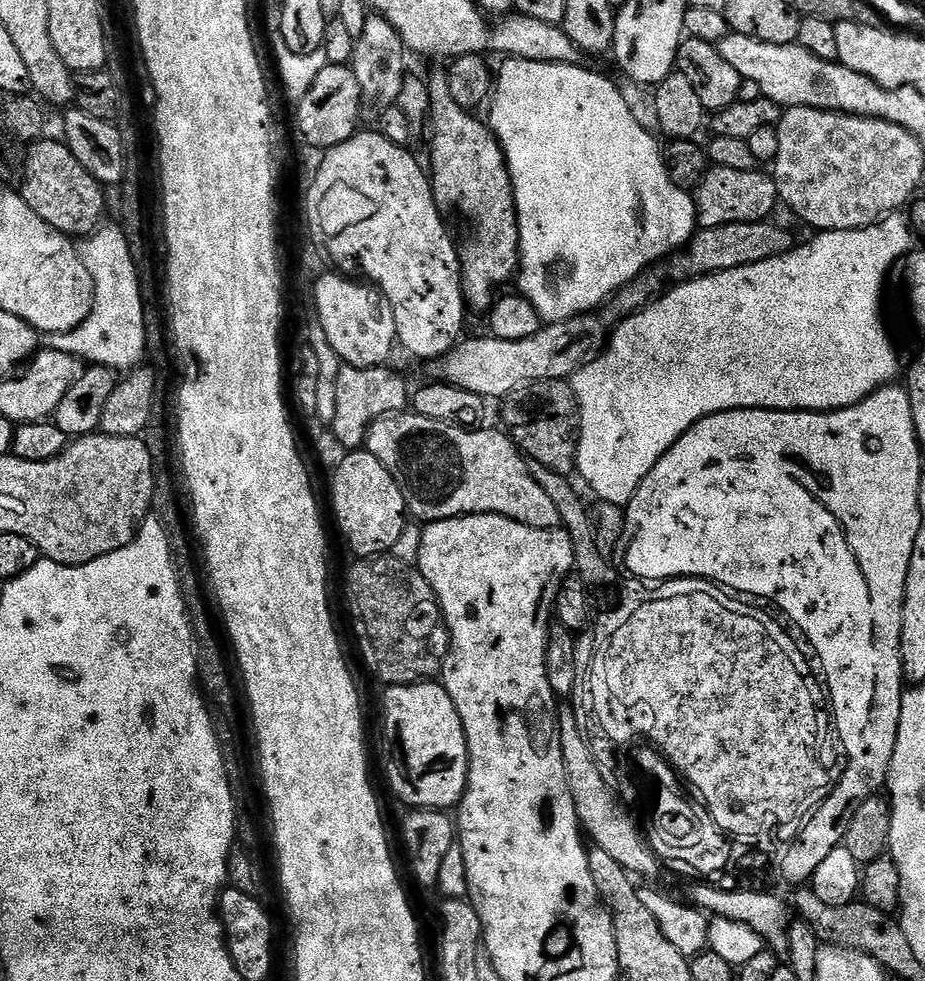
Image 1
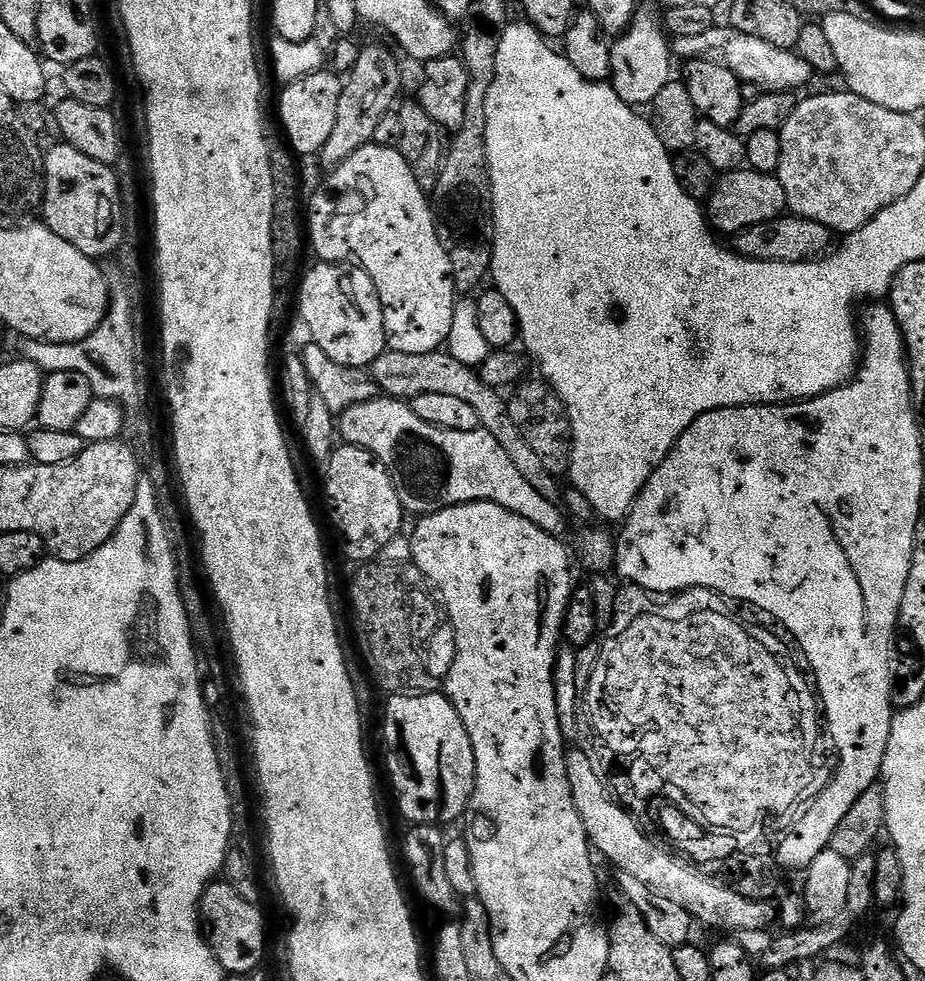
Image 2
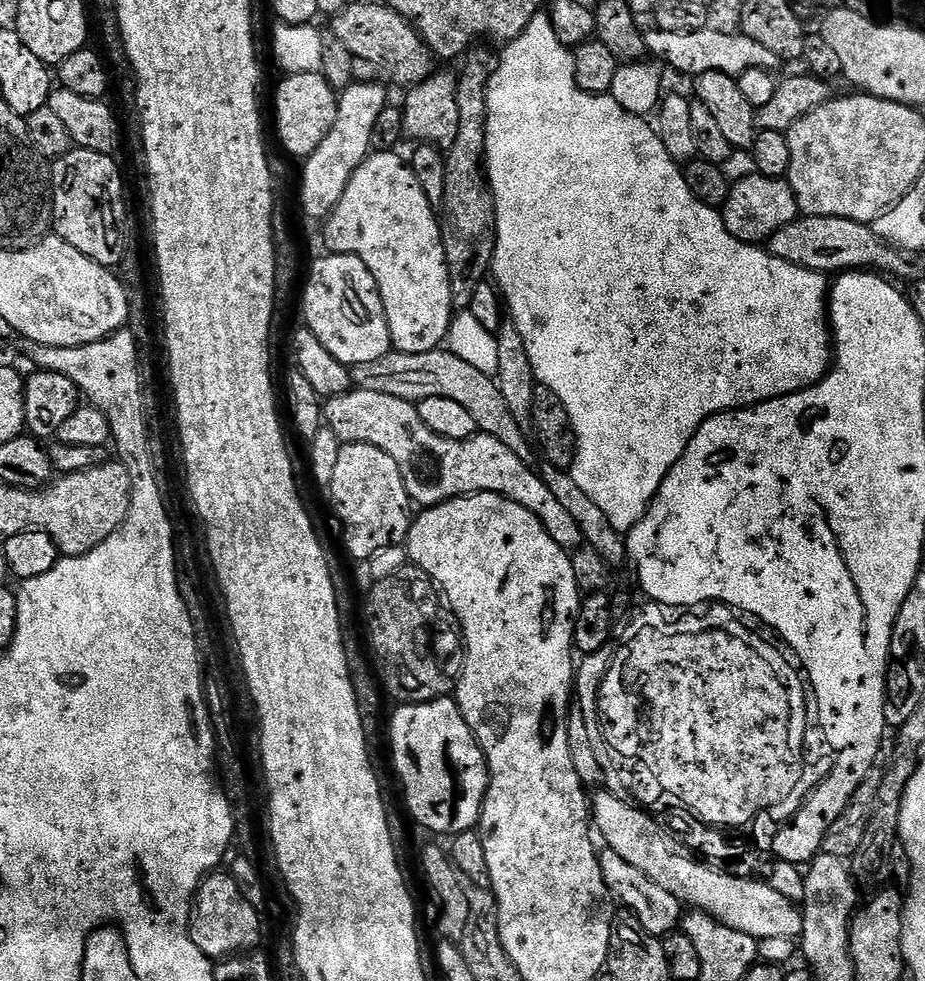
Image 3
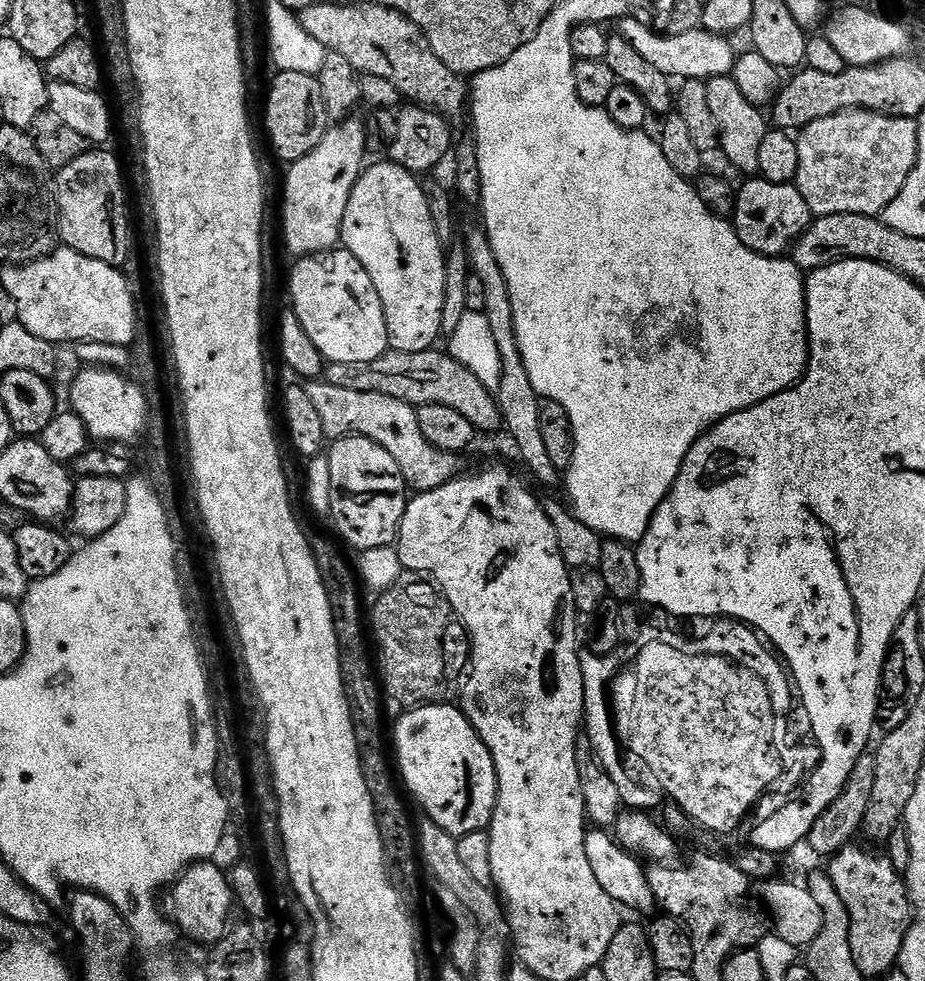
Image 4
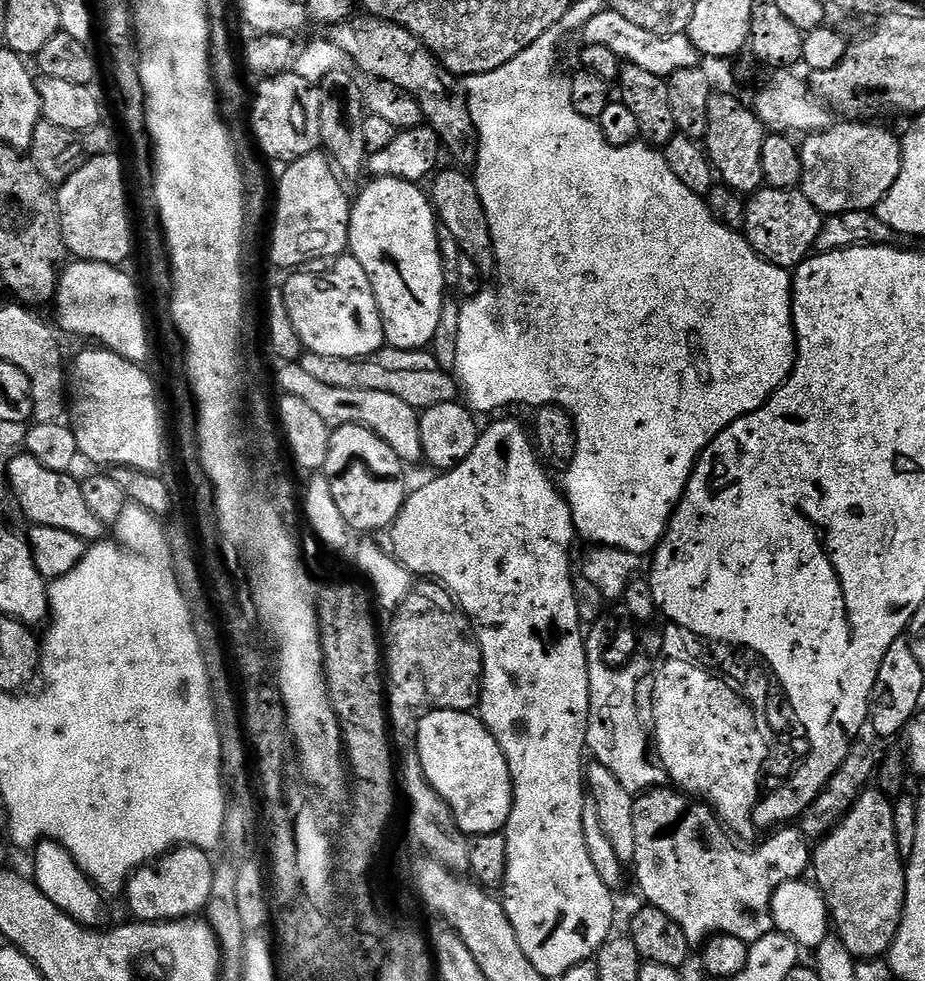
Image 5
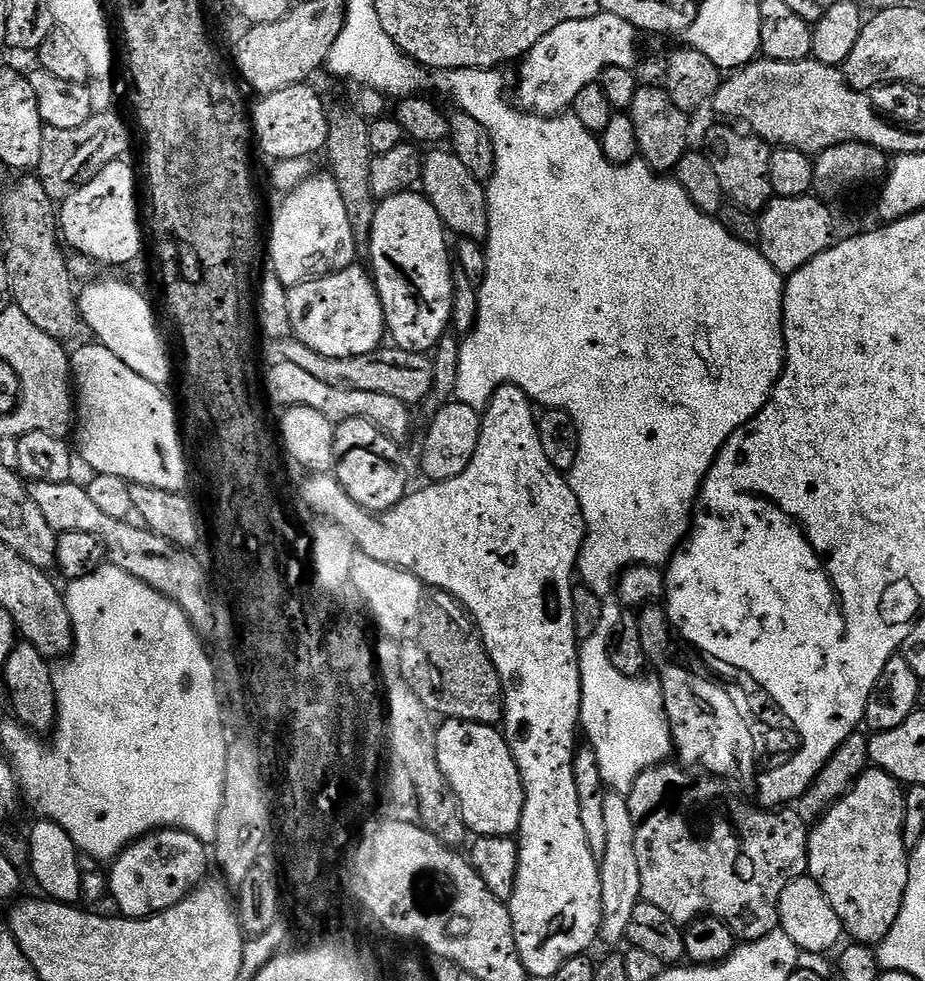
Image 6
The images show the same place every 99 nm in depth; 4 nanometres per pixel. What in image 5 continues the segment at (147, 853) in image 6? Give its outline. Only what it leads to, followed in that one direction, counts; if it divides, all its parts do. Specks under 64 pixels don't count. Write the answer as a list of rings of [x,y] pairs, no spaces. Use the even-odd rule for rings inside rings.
[[[173,848],[159,860],[138,869],[126,881],[128,908],[140,922],[196,918],[207,909],[214,890],[216,864],[203,848]]]

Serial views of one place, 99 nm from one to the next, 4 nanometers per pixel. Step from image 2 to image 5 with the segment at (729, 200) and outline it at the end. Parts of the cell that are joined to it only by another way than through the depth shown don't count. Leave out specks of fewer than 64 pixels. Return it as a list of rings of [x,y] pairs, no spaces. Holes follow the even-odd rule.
[[[765,186],[747,197],[742,235],[762,259],[779,268],[795,270],[803,260],[813,255],[824,222],[825,217],[805,198],[803,191]]]

